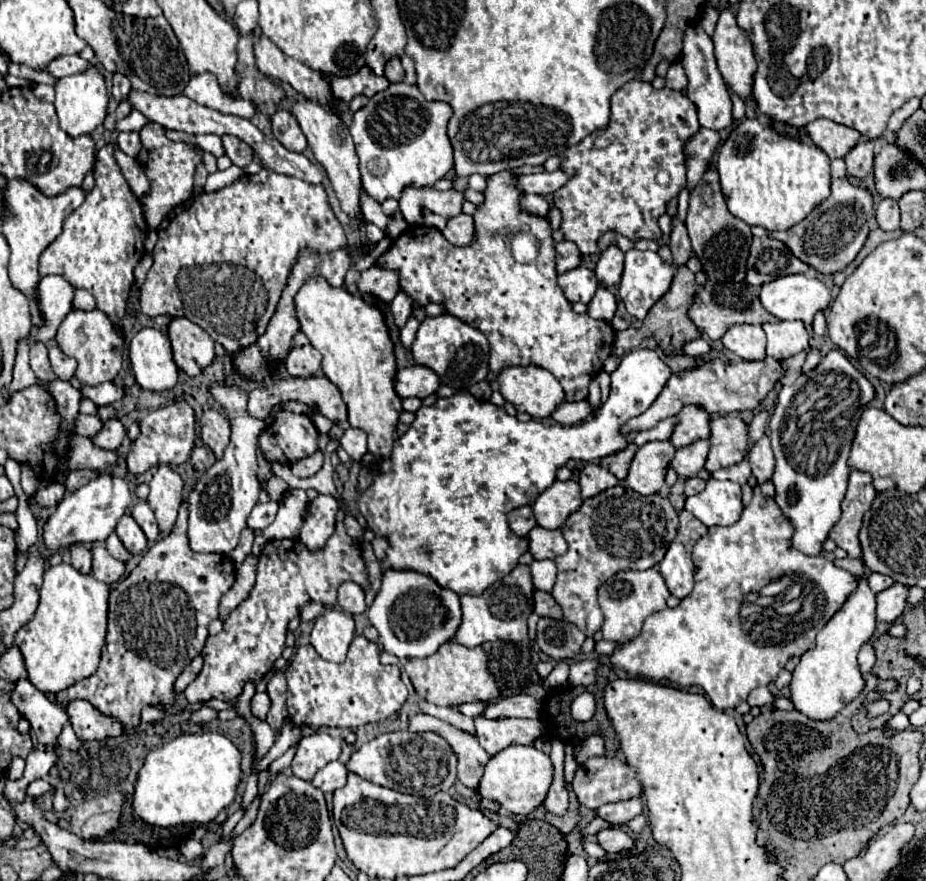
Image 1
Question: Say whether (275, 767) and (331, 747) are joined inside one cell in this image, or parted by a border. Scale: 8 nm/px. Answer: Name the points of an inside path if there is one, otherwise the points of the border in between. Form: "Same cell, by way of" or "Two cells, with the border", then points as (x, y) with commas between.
Two cells, with the border (289, 770), (291, 762), (293, 762), (293, 758), (295, 757), (295, 752), (297, 752), (297, 744)

